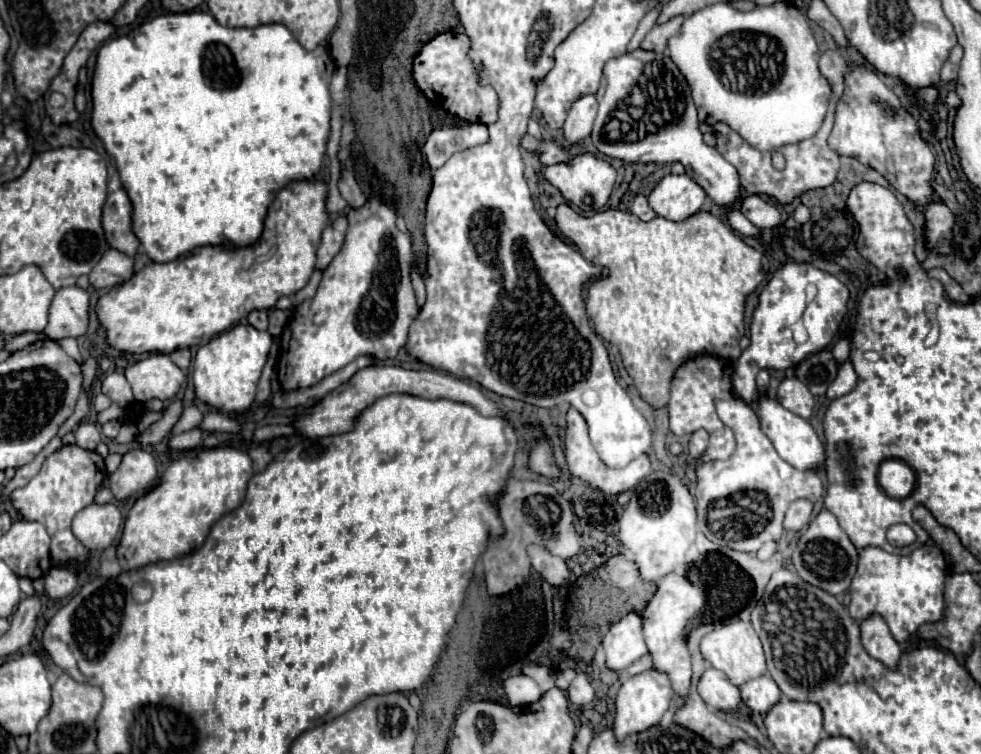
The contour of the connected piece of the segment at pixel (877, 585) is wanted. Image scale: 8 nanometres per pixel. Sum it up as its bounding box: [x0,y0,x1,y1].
[849,542,945,642]

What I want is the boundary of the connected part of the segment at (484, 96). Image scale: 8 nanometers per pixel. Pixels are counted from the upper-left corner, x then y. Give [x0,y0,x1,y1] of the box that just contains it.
[413,30,499,124]

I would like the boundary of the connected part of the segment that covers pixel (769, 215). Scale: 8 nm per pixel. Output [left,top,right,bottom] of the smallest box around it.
[741,196,781,228]

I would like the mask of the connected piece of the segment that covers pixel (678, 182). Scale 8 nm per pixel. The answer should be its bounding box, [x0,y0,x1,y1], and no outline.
[649,174,705,220]

